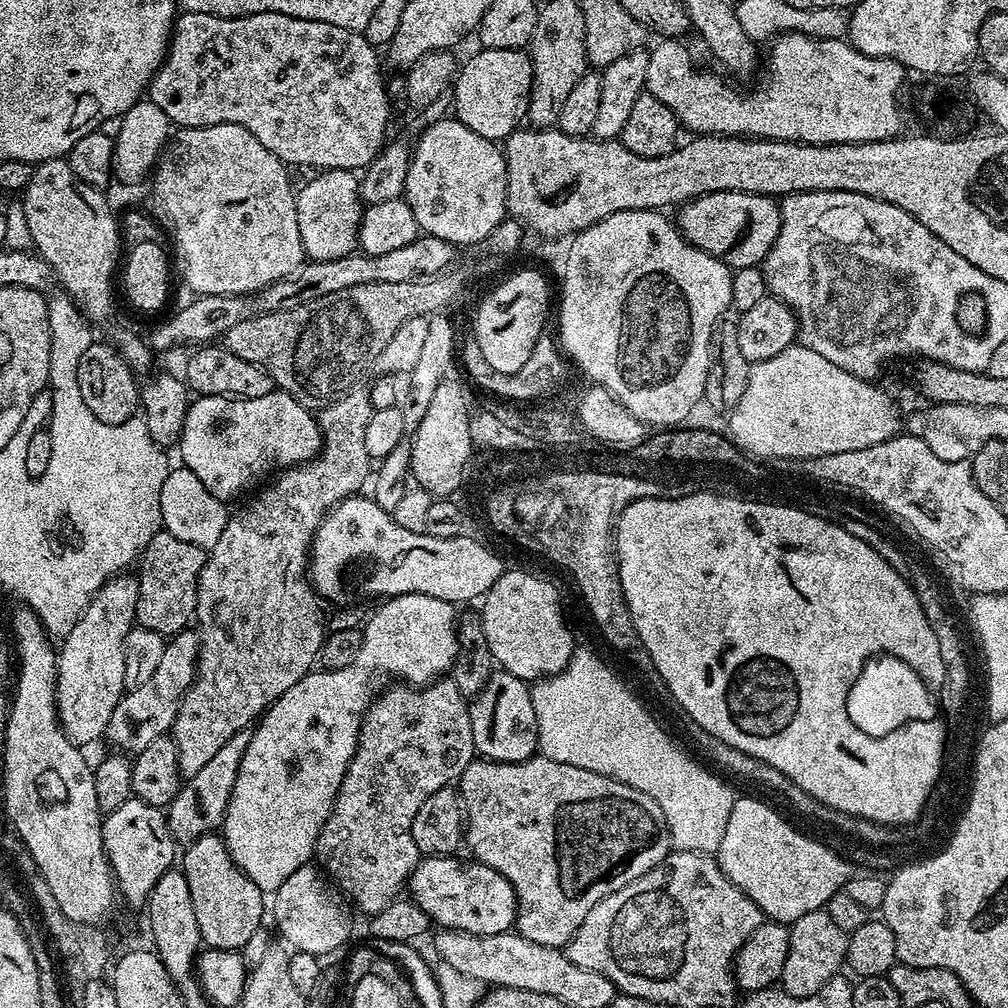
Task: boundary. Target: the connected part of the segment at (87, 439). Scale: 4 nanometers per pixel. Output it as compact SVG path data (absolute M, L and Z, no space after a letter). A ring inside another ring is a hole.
M59 294L60 296L47 297L48 301L48 317L50 318L50 374L48 375L48 388L52 394L52 419L50 421L50 431L52 433L52 453L50 454L50 466L48 467L48 476L54 478L56 476L56 484L60 487L60 492L68 500L76 500L76 508L74 514L78 518L78 530L80 537L78 538L78 578L74 585L74 596L80 600L76 600L72 604L73 613L79 614L84 611L85 602L92 599L93 594L101 588L107 580L112 577L121 575L125 570L137 563L138 557L143 553L144 547L150 542L150 538L154 538L156 532L161 531L163 525L162 510L159 504L159 492L162 490L162 484L167 478L170 471L170 463L164 457L165 449L157 444L156 439L150 434L150 430L146 426L143 418L133 418L125 424L107 424L98 418L94 418L94 414L90 414L90 406L86 406L86 401L82 399L82 390L78 386L78 362L82 362L82 353L94 343L93 325L84 316L84 313L77 308L72 297L67 294Z

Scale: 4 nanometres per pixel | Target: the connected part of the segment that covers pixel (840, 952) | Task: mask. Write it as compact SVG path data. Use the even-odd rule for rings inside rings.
M827 910L802 914L802 918L790 925L788 933L790 954L786 954L786 966L782 966L780 984L791 996L818 994L818 990L822 990L826 982L841 975L848 958L849 933L841 930Z

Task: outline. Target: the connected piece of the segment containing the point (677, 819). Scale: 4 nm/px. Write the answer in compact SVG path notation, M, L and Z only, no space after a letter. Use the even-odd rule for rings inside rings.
M577 647L573 651L570 662L558 673L543 680L537 680L531 685L532 701L534 702L534 718L538 718L538 752L539 755L550 758L554 762L566 762L566 766L578 766L582 770L590 770L594 774L602 774L622 782L626 786L634 786L634 790L642 790L642 794L650 794L658 806L662 806L662 814L666 814L666 826L672 835L672 847L678 852L706 852L715 854L722 842L722 834L726 834L726 821L730 818L730 810L737 797L712 772L707 772L700 764L695 764L670 737L664 733L664 728L636 701L636 696L591 652L588 648Z

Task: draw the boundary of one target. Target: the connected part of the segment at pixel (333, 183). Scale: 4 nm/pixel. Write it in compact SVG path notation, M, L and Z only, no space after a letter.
M330 168L315 173L313 180L299 185L296 192L298 210L298 234L302 234L302 246L308 260L333 260L353 255L357 251L360 238L360 223L364 217L364 208L360 197L360 180L355 171L347 168Z

